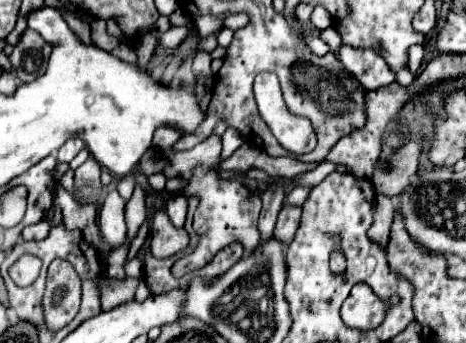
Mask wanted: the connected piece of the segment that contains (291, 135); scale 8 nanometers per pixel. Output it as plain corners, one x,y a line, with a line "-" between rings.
259,74
255,78
255,94
259,114
281,146
297,155
309,153
316,147
317,136
313,134
311,122
289,112
275,74

